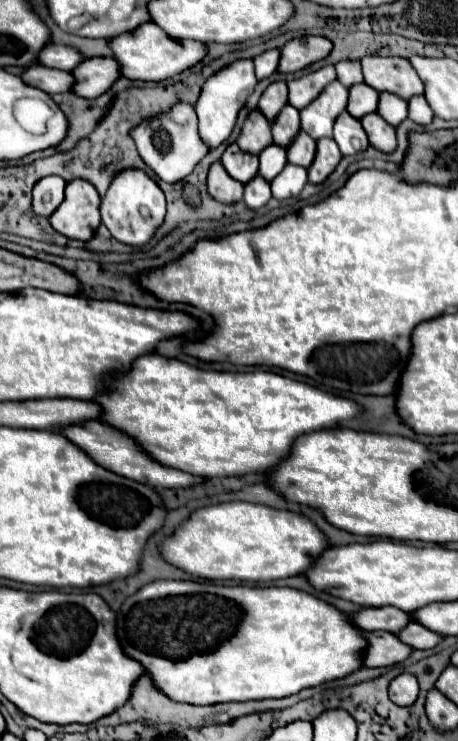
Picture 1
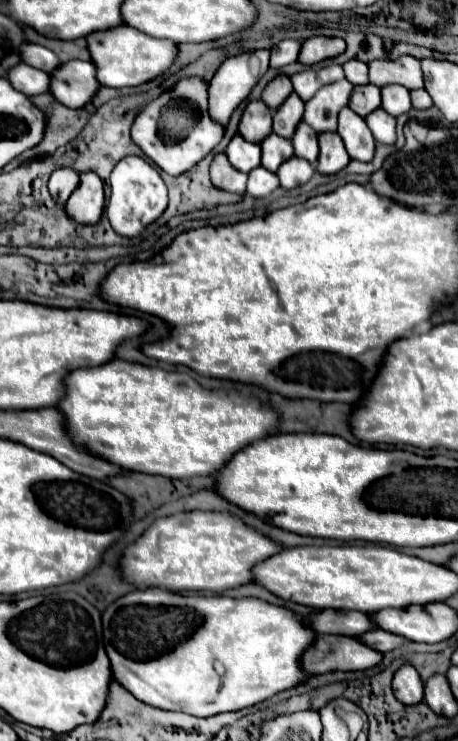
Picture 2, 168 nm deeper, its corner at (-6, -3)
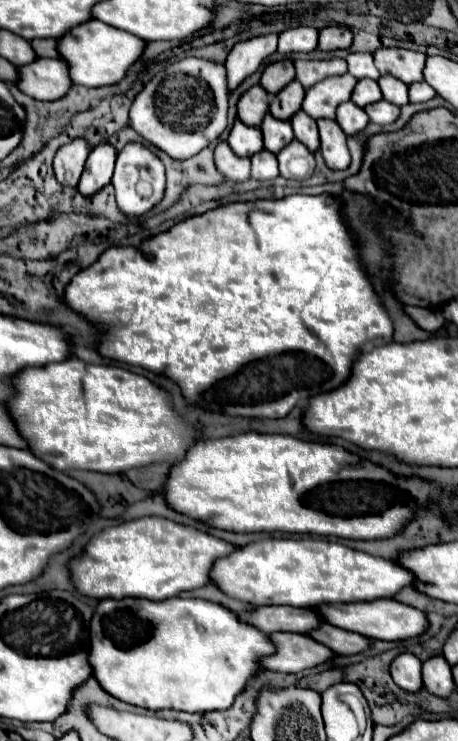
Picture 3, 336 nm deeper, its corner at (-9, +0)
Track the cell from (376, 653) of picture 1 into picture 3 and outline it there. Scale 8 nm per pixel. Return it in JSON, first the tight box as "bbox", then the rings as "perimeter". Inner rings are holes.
{"bbox":[260,632,334,672],"perimeter":[[[274,632],[270,636],[274,640],[276,652],[274,656],[264,656],[260,660],[262,668],[278,670],[278,672],[300,672],[306,668],[314,668],[318,664],[324,664],[334,656],[330,648],[324,644],[312,640],[304,634],[292,634],[292,632]]]}

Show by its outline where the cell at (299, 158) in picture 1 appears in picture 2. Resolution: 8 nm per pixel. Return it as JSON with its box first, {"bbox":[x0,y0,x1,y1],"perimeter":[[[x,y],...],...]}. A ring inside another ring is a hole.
{"bbox":[293,123,319,165],"perimeter":[[[299,123],[295,135],[293,135],[293,147],[295,147],[295,155],[307,159],[311,165],[317,163],[319,157],[319,145],[317,145],[317,133],[307,125],[307,123]]]}

